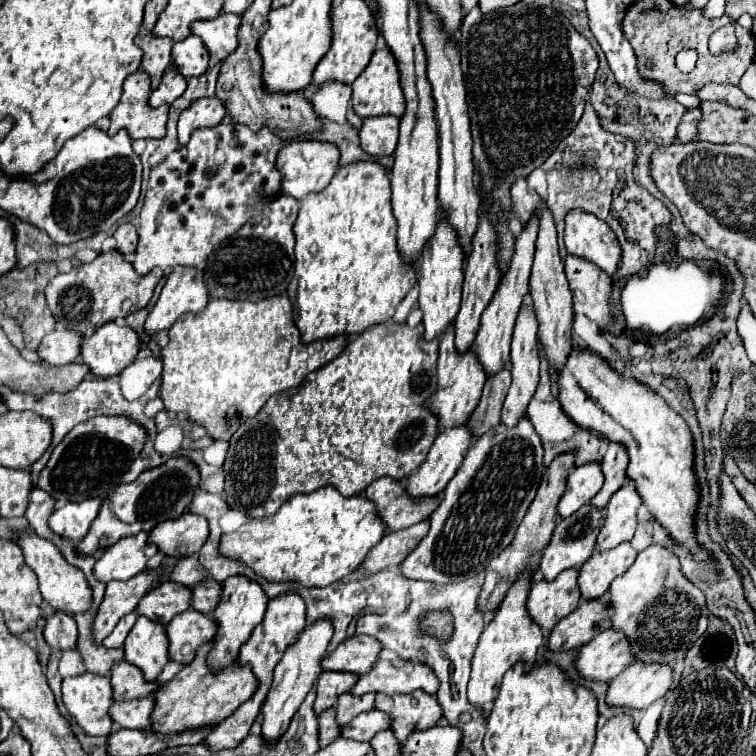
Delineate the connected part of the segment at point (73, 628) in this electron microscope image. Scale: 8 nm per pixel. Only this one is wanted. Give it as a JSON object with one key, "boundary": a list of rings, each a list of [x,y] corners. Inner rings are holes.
{"boundary":[[[55,611],[49,617],[45,617],[45,629],[43,637],[49,643],[49,647],[55,647],[59,651],[75,649],[77,643],[77,623],[71,615],[63,611]]]}

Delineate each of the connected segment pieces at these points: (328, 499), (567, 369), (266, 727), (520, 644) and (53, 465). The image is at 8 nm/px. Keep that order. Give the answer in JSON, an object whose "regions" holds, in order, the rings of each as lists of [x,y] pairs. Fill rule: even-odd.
{"regions":[[[[321,487],[309,495],[293,495],[267,519],[251,519],[237,531],[221,535],[219,553],[251,567],[271,583],[299,581],[305,587],[327,587],[353,573],[381,537],[383,523],[375,519],[363,495],[343,497],[333,487]]],[[[581,347],[569,351],[567,363],[557,371],[557,387],[559,387],[557,397],[559,397],[561,409],[579,427],[589,427],[601,437],[613,443],[621,443],[627,449],[629,453],[627,477],[635,483],[635,489],[641,501],[647,505],[649,513],[661,523],[661,527],[665,527],[679,543],[685,543],[685,547],[691,547],[697,559],[707,559],[705,551],[695,543],[695,537],[691,535],[691,515],[695,515],[695,505],[699,497],[697,497],[697,481],[693,471],[693,437],[683,417],[677,415],[665,403],[665,399],[657,395],[651,387],[639,383],[633,377],[625,377],[617,373],[603,357]]],[[[315,621],[311,627],[305,627],[303,635],[299,635],[297,643],[293,643],[285,651],[283,659],[275,667],[275,677],[273,677],[271,689],[267,693],[267,699],[263,703],[263,721],[261,721],[261,737],[263,737],[263,741],[267,745],[275,745],[281,739],[281,735],[287,731],[287,727],[291,723],[291,717],[295,715],[295,711],[303,703],[305,695],[315,685],[315,679],[321,673],[319,659],[323,659],[327,643],[331,641],[331,635],[333,635],[331,623],[327,623],[327,621]]],[[[523,573],[519,577],[519,581],[509,589],[499,611],[495,611],[493,621],[485,623],[485,629],[481,633],[481,639],[479,639],[479,645],[477,645],[477,651],[473,657],[467,699],[471,705],[481,709],[485,715],[491,711],[493,701],[499,695],[503,675],[515,663],[523,663],[523,669],[529,671],[537,661],[537,649],[543,643],[543,635],[541,635],[541,627],[531,621],[531,617],[527,615],[527,609],[525,609],[529,589],[531,589],[531,573]]],[[[95,417],[75,425],[63,441],[53,449],[47,465],[41,469],[37,487],[47,491],[55,501],[83,501],[111,493],[129,465],[139,457],[147,433],[131,419],[123,417]]]]}

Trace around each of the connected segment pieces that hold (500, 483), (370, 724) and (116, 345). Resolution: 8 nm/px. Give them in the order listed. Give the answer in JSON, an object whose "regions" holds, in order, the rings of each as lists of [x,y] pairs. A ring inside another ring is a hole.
{"regions":[[[[527,415],[509,429],[499,423],[475,441],[461,467],[447,483],[437,509],[429,517],[429,533],[401,563],[407,579],[447,585],[475,577],[513,539],[543,473],[543,445]]],[[[371,709],[363,715],[357,715],[351,723],[343,725],[341,727],[341,737],[353,739],[353,741],[367,741],[367,739],[371,739],[371,735],[375,735],[383,729],[389,729],[387,715]]],[[[105,323],[81,341],[81,361],[95,377],[119,375],[137,355],[139,337],[123,323]]]]}

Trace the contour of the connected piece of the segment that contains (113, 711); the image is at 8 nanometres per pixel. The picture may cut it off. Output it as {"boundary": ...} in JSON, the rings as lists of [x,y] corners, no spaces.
{"boundary":[[[151,697],[113,703],[109,709],[109,717],[123,729],[147,729],[153,705],[155,703],[151,703]]]}

